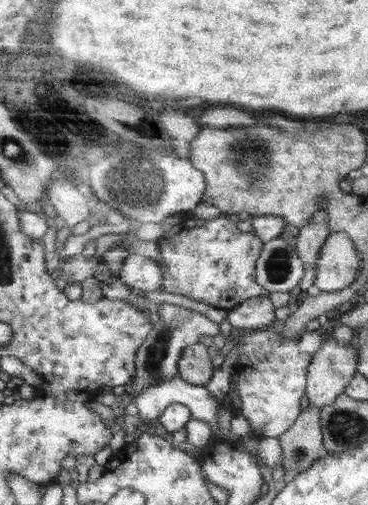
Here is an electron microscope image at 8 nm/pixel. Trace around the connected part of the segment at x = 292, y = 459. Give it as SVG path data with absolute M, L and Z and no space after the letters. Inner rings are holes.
M308 404L287 429L277 437L282 449L279 464L284 471L302 472L327 454L321 442L319 409L315 406Z

